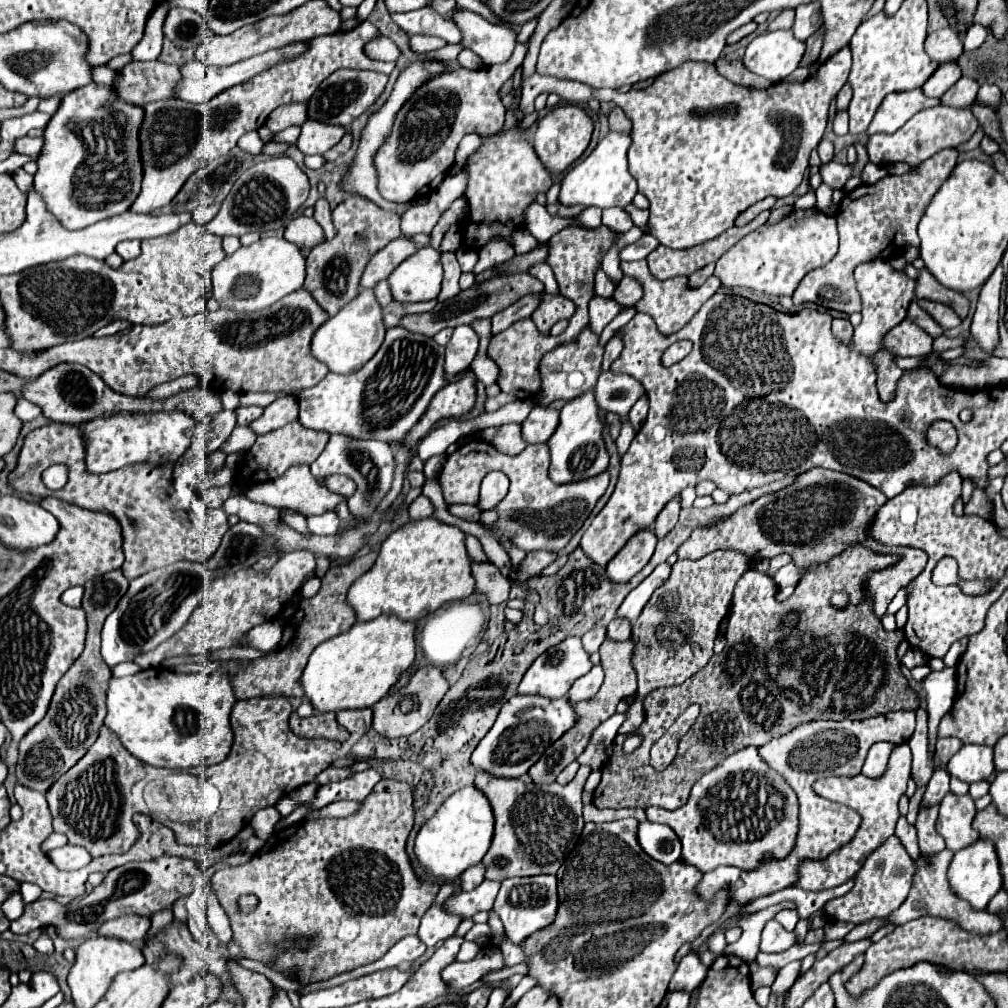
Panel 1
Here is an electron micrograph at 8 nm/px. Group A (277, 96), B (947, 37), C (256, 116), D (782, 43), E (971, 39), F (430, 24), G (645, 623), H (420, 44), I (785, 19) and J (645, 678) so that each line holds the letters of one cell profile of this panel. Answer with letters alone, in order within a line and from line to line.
A C
B
D
E
F
G J
H
I

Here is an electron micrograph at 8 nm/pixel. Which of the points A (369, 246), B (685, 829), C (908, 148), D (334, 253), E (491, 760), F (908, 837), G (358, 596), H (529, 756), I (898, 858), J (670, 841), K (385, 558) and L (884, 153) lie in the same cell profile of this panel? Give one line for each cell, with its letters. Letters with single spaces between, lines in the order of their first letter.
A D
B
C L
E H
F
G K
I
J

